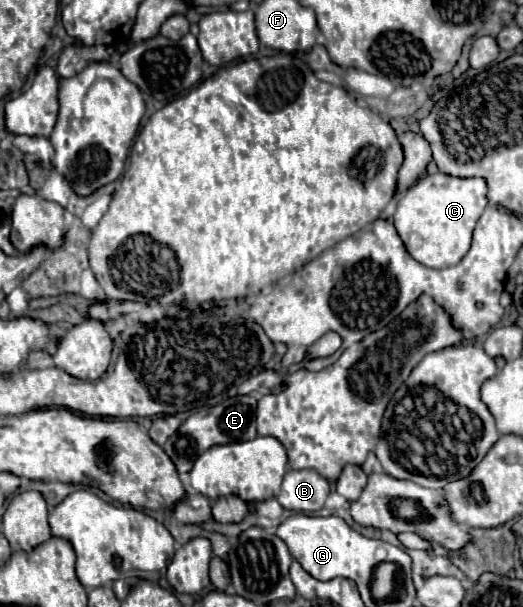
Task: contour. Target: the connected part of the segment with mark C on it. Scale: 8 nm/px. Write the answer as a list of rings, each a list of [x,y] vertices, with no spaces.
[[[443,172],[423,176],[397,202],[395,228],[407,252],[429,268],[459,264],[471,248],[479,216],[487,206],[487,182],[483,178],[455,178]]]

